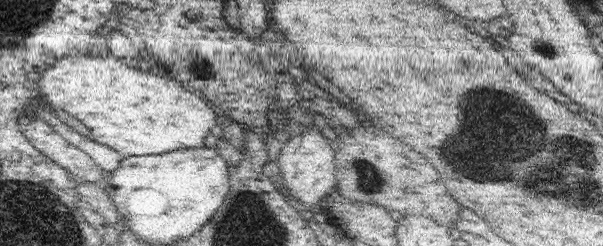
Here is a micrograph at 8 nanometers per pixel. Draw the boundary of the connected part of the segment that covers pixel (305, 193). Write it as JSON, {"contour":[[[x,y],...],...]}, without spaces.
{"contour":[[[307,127],[301,134],[291,137],[283,144],[277,164],[285,180],[287,193],[297,200],[313,206],[315,210],[322,208],[325,198],[335,191],[336,164],[333,142],[319,127]]]}

